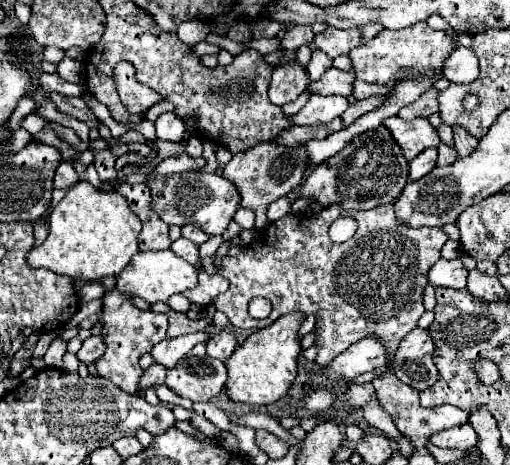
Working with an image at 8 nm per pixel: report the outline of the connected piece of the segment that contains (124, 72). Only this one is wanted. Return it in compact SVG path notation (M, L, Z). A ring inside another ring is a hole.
M120 62L120 66L116 66L114 80L116 80L116 90L120 94L120 100L130 114L144 114L148 108L162 102L156 90L134 80L134 68L128 62Z

